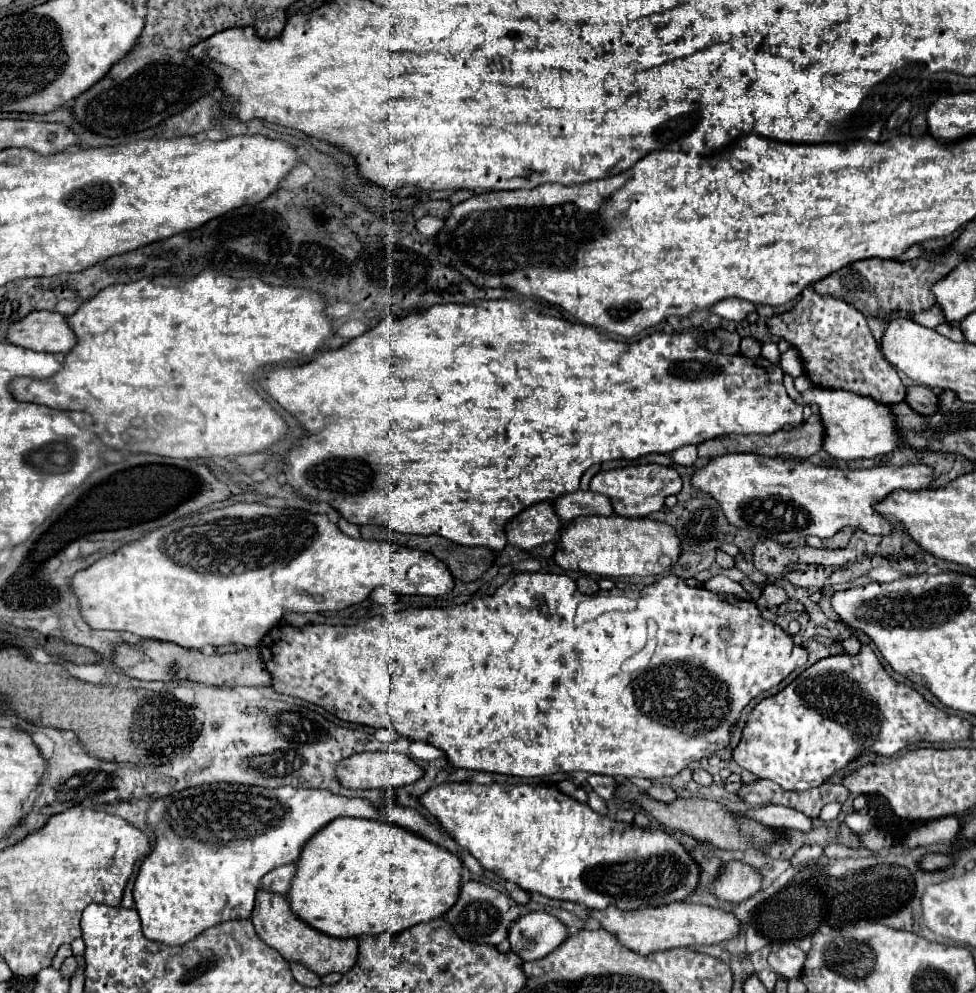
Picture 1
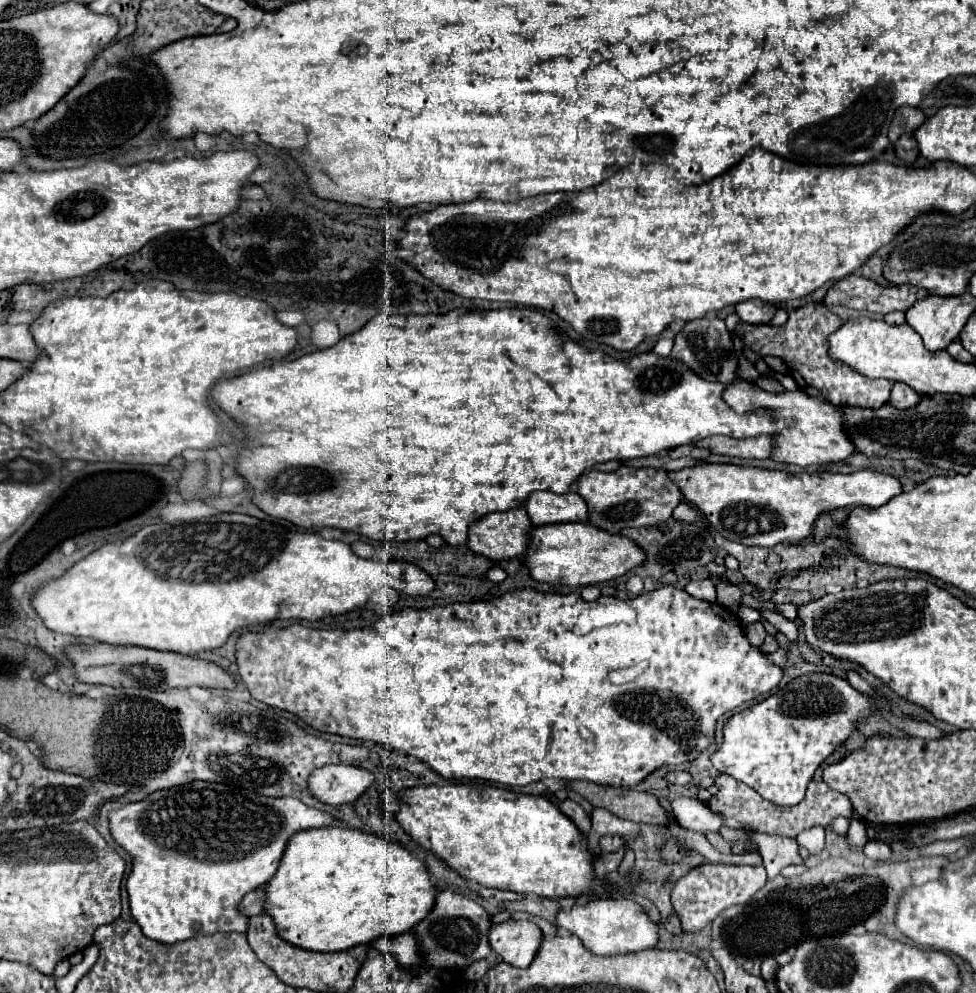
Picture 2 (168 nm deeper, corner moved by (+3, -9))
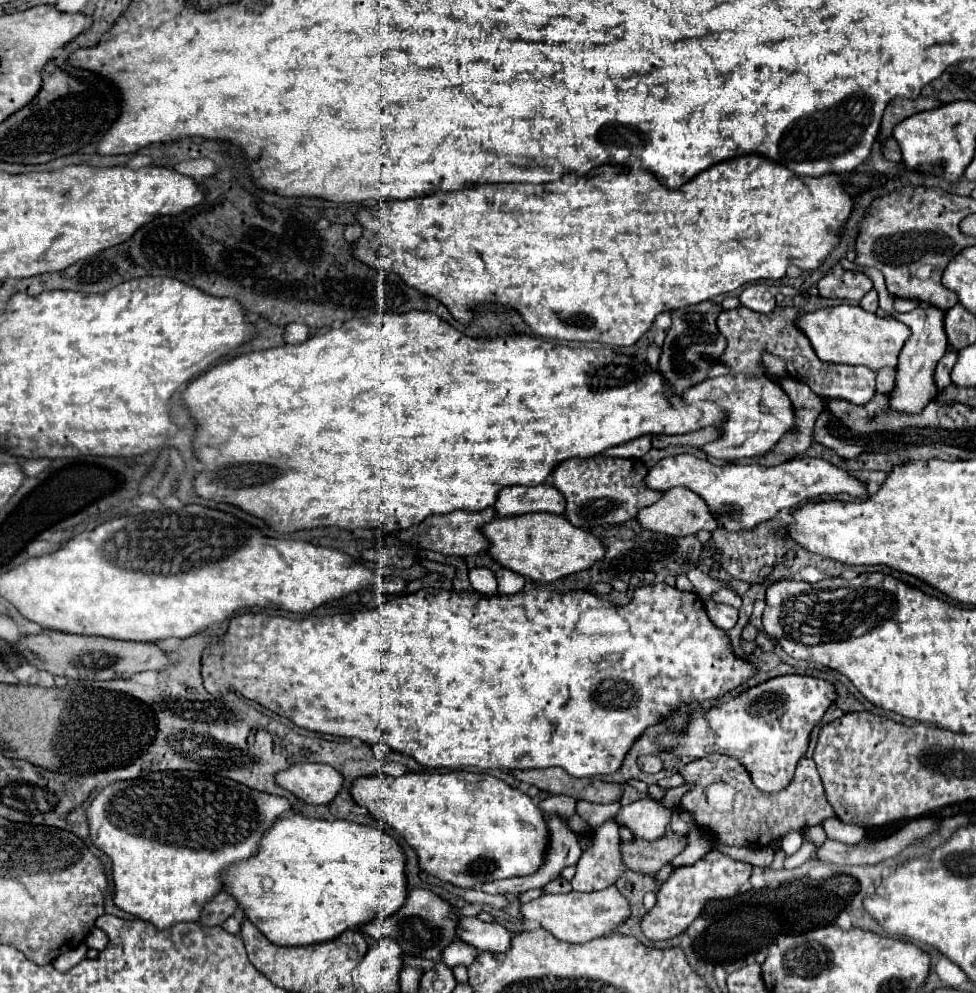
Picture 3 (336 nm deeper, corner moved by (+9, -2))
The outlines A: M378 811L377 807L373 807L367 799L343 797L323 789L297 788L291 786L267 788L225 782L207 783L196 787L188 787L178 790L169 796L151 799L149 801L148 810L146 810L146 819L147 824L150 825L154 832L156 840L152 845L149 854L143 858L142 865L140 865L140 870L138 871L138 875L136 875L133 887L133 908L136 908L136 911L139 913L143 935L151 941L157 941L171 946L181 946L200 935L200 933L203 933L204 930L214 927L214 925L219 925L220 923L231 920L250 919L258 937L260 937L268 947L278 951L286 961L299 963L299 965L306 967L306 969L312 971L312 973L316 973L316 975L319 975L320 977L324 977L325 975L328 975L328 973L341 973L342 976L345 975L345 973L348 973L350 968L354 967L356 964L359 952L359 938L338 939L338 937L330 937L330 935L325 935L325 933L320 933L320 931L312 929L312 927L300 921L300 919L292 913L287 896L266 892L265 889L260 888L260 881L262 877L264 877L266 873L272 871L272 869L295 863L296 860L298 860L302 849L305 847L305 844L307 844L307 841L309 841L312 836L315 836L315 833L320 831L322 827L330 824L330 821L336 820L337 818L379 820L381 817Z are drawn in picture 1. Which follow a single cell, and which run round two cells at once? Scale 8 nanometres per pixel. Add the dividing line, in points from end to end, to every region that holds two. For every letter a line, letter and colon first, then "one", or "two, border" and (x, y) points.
A: two, border (259, 887), (255, 893), (254, 904), (249, 918)

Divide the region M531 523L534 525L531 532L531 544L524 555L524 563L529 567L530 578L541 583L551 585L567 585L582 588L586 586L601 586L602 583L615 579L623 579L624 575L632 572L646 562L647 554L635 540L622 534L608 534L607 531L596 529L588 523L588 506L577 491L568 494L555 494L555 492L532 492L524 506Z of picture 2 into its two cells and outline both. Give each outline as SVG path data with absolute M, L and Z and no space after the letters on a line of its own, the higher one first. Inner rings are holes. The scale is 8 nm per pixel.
M575 489L568 494L532 492L524 508L534 527L571 522L588 523L588 506Z
M590 523L546 524L534 527L531 544L523 557L529 567L530 578L551 585L582 588L623 579L646 562L647 554L635 540L622 534L608 534Z

